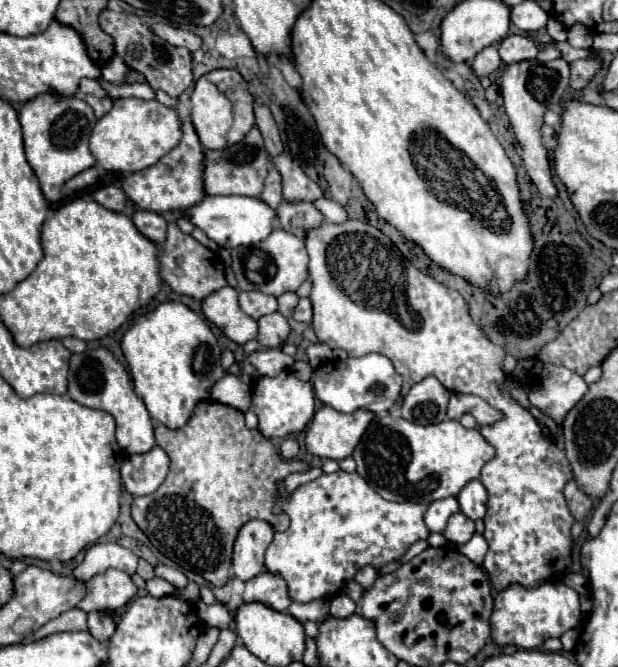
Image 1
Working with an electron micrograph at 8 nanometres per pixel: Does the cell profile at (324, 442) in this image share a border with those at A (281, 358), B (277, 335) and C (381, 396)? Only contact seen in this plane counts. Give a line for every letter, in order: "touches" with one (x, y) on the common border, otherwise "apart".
A: apart
B: apart
C: touches (350, 412)

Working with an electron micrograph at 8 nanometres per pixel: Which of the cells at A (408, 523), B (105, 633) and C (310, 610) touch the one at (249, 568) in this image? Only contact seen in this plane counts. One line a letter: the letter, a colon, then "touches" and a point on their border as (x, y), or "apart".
A: touches (265, 551)
B: apart
C: apart

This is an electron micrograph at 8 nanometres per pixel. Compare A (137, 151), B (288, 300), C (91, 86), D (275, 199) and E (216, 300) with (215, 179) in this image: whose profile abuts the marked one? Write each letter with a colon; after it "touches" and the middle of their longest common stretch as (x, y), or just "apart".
A: apart
B: apart
C: apart
D: touches (264, 181)
E: apart

